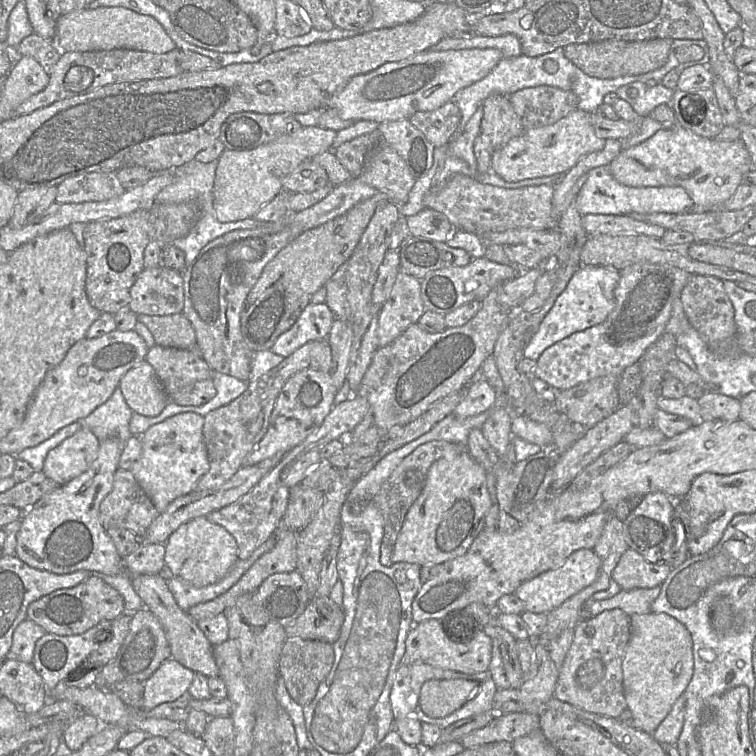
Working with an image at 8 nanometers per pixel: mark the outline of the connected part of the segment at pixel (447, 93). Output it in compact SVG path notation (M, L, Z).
M472 48L461 50L425 50L405 60L388 62L377 69L356 75L336 94L326 107L334 108L343 120L385 121L409 119L421 111L432 111L448 101L456 93L484 78L503 58L496 48Z

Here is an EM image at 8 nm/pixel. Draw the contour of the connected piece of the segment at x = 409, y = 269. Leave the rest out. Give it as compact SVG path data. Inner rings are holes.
M409 235L402 242L399 249L399 257L400 270L420 281L431 271L450 266L464 266L472 260L472 257L464 249L450 247L446 242L413 235Z

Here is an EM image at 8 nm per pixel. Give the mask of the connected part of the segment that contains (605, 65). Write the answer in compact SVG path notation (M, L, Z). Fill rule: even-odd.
M654 38L644 41L603 40L593 43L574 43L563 48L566 58L589 76L611 79L645 74L662 67L668 59L672 39Z

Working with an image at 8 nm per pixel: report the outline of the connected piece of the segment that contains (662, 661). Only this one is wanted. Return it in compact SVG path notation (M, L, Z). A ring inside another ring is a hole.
M666 613L632 614L630 638L622 661L623 688L627 709L632 712L635 728L653 733L684 693L693 675L692 638L687 628Z

